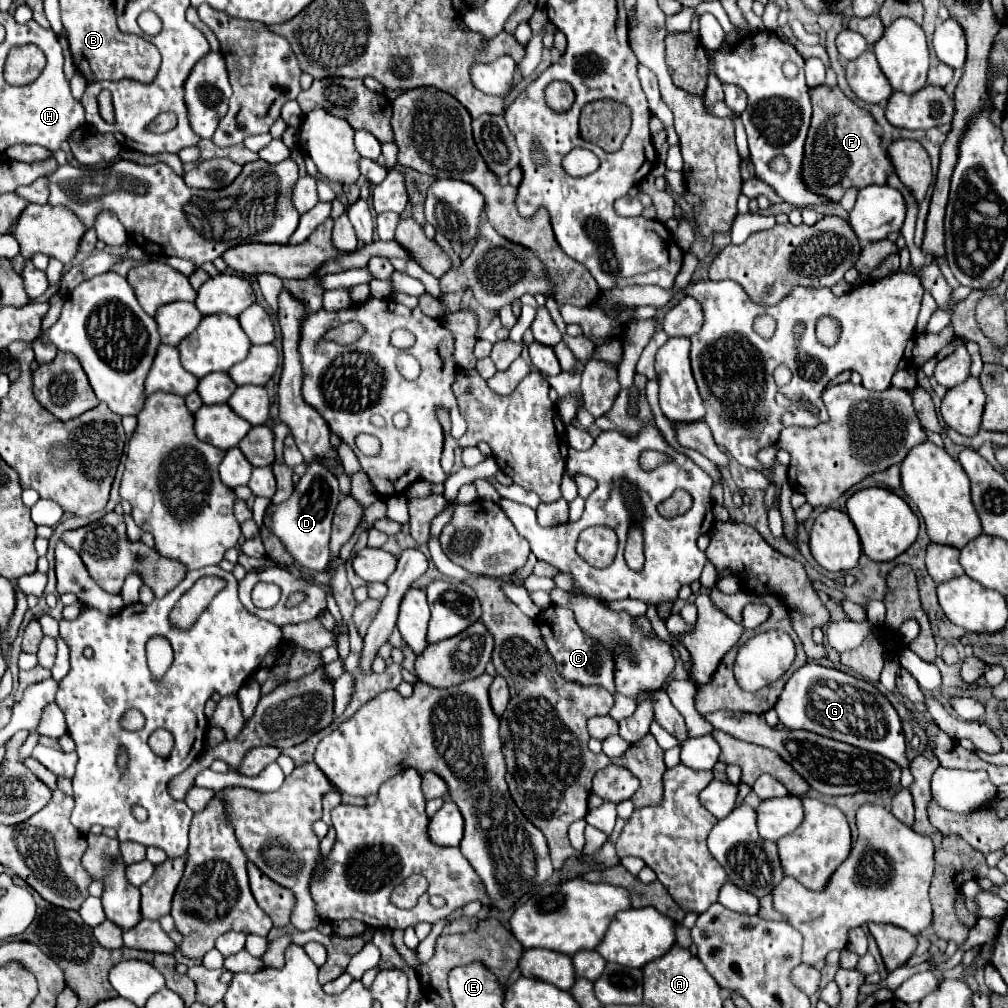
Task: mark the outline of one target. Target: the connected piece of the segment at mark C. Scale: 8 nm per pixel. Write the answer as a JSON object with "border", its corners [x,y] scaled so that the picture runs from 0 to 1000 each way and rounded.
{"border":[[[546,601],[544,605],[536,607],[536,611],[532,613],[532,619],[536,621],[538,631],[540,631],[540,635],[542,635],[542,641],[544,641],[544,647],[550,651],[552,661],[554,661],[554,665],[556,665],[556,669],[558,669],[560,673],[571,675],[571,677],[575,677],[575,679],[593,679],[593,681],[601,683],[605,688],[610,690],[610,697],[604,709],[612,716],[627,710],[632,699],[629,694],[615,689],[611,686],[609,673],[607,673],[609,657],[607,657],[605,649],[603,649],[601,645],[597,645],[597,641],[595,641],[593,637],[587,637],[587,633],[583,633],[583,631],[571,621],[569,609],[567,609],[563,603]]]}

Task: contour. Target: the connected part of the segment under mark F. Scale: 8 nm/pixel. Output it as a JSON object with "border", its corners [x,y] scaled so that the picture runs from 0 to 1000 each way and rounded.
{"border":[[[806,87],[804,99],[808,113],[798,145],[798,179],[804,181],[806,188],[833,200],[843,185],[857,187],[861,183],[879,183],[879,173],[885,171],[885,163],[873,147],[873,135],[867,131],[867,117],[841,99],[833,87]]]}

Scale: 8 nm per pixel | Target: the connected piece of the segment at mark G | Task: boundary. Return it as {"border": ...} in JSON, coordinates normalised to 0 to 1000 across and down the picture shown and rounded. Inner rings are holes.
{"border":[[[800,657],[780,677],[768,704],[782,724],[802,724],[831,736],[839,736],[843,740],[875,748],[877,752],[887,754],[893,762],[901,762],[893,712],[885,698],[863,677],[851,675],[827,663],[813,661],[810,657]],[[859,688],[867,692],[865,702],[861,702],[855,694]]]}

